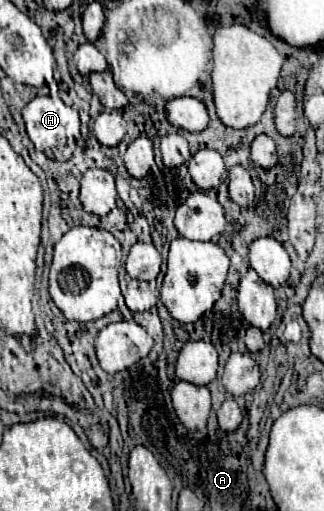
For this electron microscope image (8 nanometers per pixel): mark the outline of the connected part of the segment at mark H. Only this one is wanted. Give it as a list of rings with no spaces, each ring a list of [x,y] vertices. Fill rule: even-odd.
[[[33,97],[21,111],[25,125],[27,125],[27,135],[33,141],[35,149],[43,151],[49,159],[55,161],[67,161],[75,147],[77,147],[77,133],[79,133],[79,113],[71,107],[67,107],[59,97]]]

